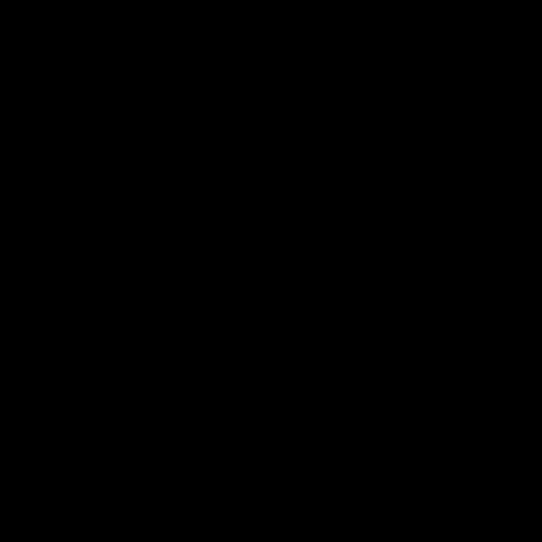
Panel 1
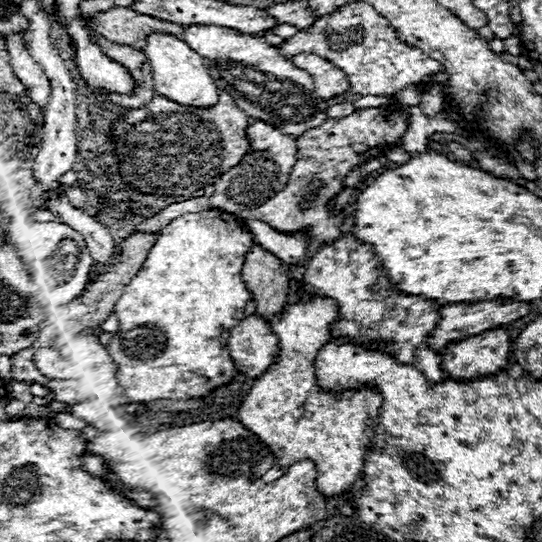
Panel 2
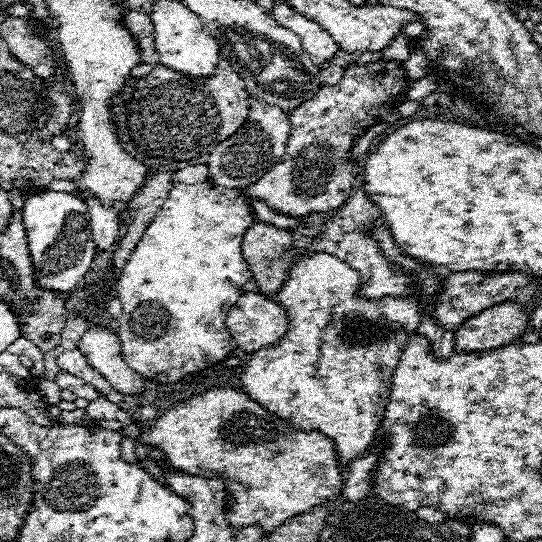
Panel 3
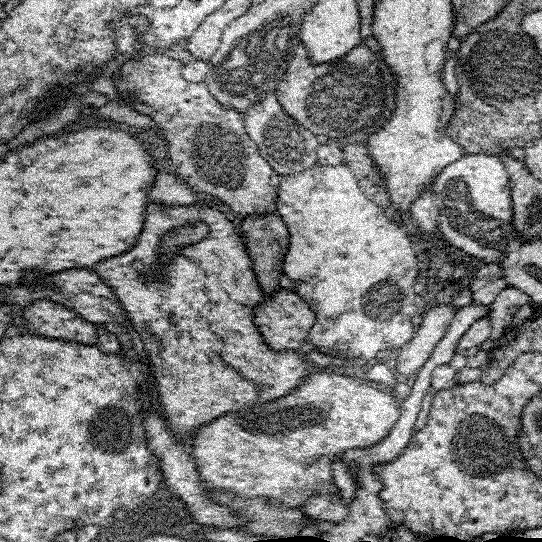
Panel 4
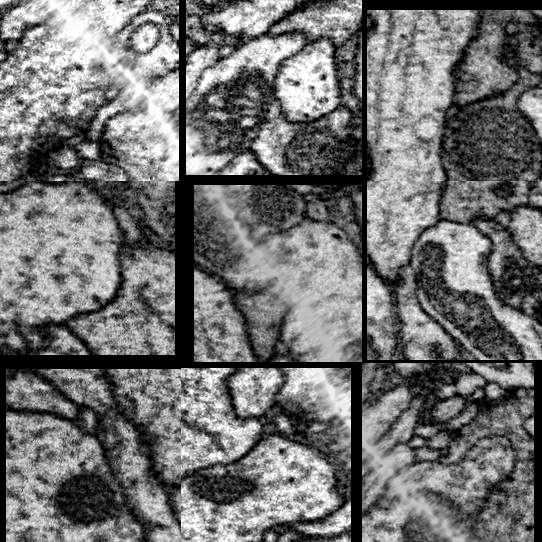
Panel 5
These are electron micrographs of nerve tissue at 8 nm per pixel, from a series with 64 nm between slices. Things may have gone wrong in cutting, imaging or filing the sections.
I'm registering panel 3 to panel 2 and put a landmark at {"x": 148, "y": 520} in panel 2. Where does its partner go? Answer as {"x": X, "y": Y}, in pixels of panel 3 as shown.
{"x": 178, "y": 511}

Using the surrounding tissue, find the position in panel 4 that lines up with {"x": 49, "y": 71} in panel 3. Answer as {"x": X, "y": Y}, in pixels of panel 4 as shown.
{"x": 461, "y": 38}

